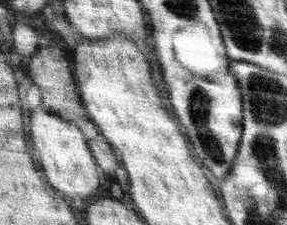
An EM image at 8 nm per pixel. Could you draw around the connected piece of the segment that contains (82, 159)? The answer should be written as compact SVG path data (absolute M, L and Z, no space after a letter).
M42 107L34 109L30 121L32 121L30 141L40 155L42 171L46 171L46 179L50 179L50 185L66 193L68 197L90 199L99 193L100 177L98 177L98 167L96 167L97 161L94 161L88 140L77 124L61 119L61 116L47 112Z

